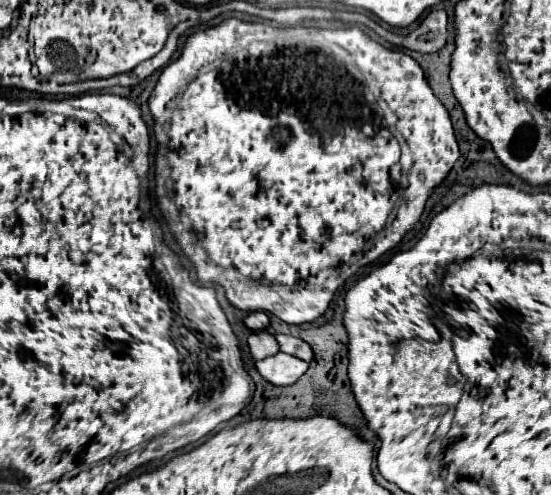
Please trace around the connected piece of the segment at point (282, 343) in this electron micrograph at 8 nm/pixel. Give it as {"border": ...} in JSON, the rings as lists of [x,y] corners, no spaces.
{"border":[[[277,334],[275,340],[279,342],[279,350],[285,354],[291,354],[295,358],[301,358],[305,362],[311,362],[313,352],[309,348],[307,342],[303,342],[301,338],[293,338],[293,336],[285,336],[285,334]]]}

